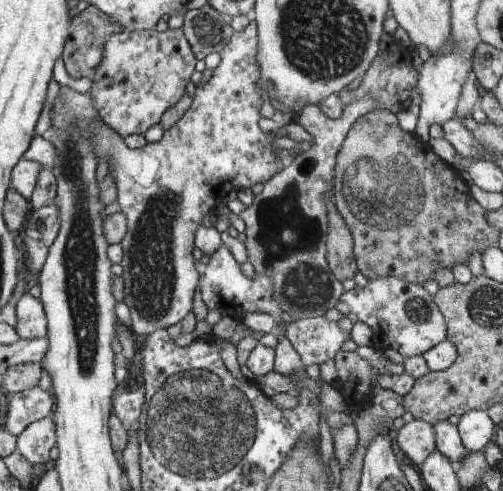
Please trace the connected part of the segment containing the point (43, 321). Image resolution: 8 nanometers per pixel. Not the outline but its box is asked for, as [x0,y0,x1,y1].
[17,292,47,339]

